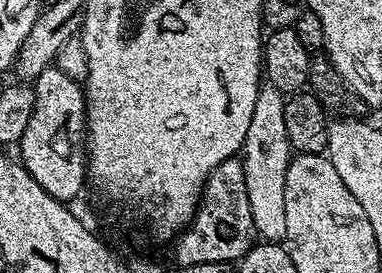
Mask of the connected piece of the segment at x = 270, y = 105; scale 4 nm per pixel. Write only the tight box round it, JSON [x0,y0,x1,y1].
[240,84,292,242]

